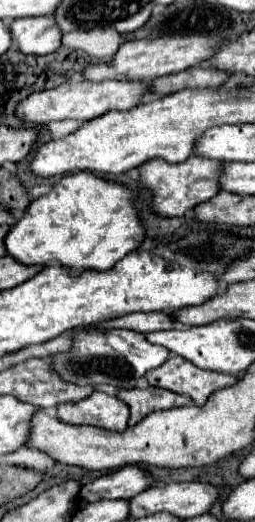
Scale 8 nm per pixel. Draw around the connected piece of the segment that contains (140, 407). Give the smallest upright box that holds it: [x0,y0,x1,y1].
[118,387,192,427]

